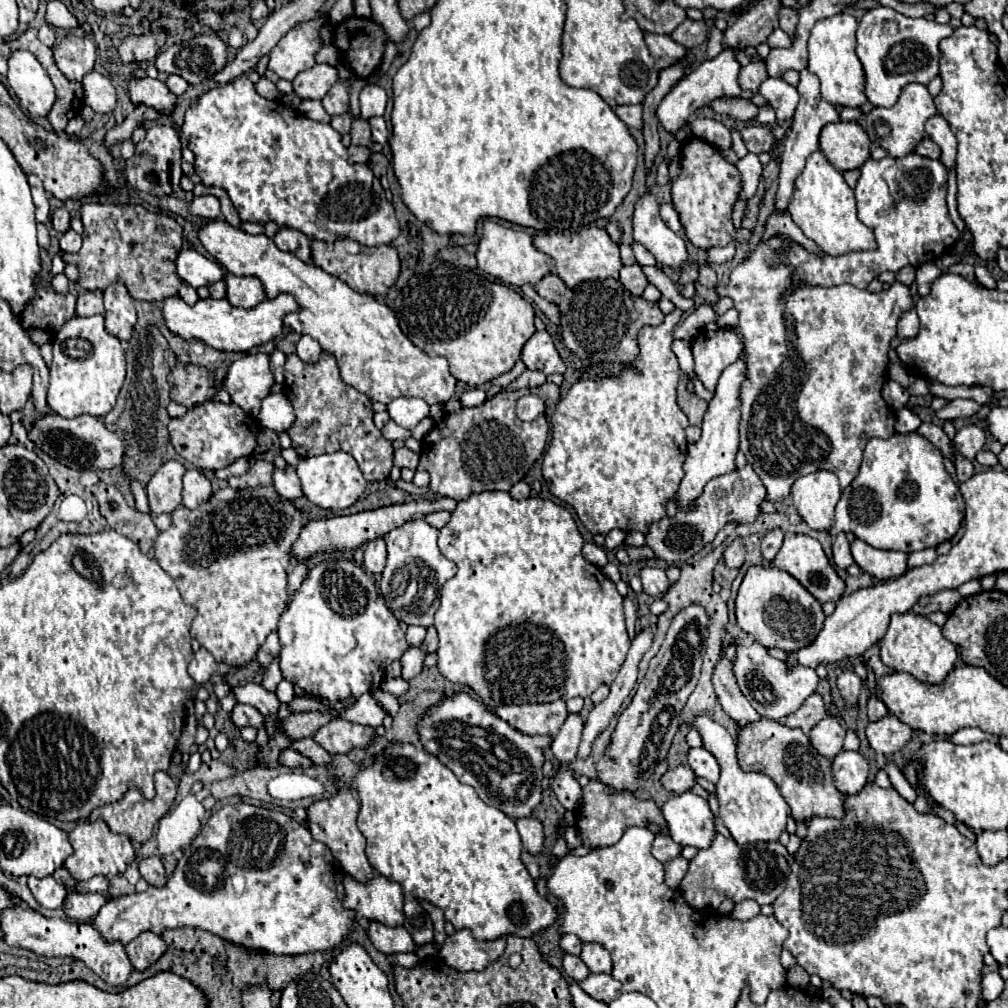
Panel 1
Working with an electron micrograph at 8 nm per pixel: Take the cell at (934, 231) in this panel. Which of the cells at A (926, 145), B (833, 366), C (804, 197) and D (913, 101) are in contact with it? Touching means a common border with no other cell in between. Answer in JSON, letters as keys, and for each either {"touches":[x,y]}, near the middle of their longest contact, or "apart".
{"A":{"touches":[925,156]},"B":{"touches":[811,284]},"C":{"touches":[865,225]},"D":{"touches":[899,158]}}

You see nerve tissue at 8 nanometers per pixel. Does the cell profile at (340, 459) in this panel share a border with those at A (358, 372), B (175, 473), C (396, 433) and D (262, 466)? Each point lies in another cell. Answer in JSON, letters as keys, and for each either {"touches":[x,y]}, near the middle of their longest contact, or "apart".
{"A":"apart","B":"apart","C":"apart","D":"apart"}

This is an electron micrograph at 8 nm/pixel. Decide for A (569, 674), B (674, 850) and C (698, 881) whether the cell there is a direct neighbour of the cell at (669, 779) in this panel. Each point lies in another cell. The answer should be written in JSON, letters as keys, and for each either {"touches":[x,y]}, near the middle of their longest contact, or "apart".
{"A":"apart","B":"apart","C":"apart"}

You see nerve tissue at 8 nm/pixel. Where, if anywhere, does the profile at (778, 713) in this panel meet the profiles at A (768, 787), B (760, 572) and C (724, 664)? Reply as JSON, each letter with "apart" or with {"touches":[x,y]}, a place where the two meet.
{"A":"apart","B":{"touches":[761,644]},"C":{"touches":[738,683]}}

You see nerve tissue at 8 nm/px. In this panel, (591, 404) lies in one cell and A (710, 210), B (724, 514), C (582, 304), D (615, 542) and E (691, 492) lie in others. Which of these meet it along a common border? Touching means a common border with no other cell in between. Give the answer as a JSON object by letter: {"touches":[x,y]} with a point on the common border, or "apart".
{"A":"apart","B":{"touches":[654,523]},"C":{"touches":[637,336]},"D":{"touches":[616,528]},"E":{"touches":[683,471]}}

